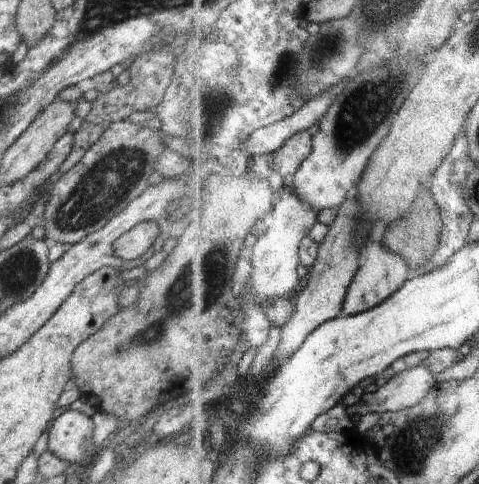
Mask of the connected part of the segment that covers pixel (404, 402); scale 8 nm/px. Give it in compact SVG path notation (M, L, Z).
M425 364L397 373L387 386L375 394L364 397L371 413L385 413L387 410L401 410L419 405L437 384L434 373Z

